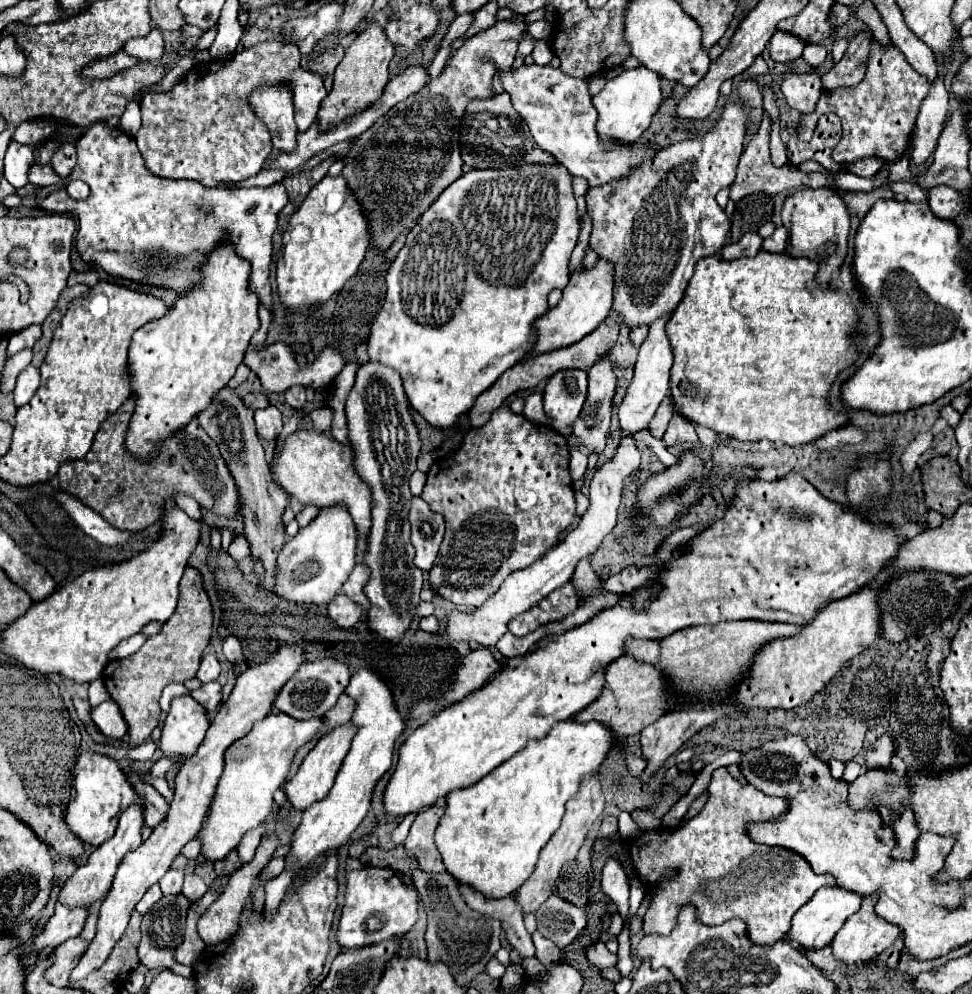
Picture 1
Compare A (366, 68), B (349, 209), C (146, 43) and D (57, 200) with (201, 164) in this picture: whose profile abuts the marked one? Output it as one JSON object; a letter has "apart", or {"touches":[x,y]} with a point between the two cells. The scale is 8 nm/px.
{"A":{"touches":[320,106]},"B":"apart","C":"apart","D":{"touches":[168,178]}}

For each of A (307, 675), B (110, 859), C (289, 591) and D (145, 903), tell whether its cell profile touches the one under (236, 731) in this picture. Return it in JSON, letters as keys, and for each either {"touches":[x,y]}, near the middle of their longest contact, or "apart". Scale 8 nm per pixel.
{"A":{"touches":[285,683]},"B":{"touches":[120,863]},"C":"apart","D":{"touches":[144,892]}}

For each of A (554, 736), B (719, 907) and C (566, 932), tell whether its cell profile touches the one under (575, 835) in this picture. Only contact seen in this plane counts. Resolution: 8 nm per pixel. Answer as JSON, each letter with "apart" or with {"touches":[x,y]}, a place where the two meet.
{"A":{"touches":[555,831]},"B":"apart","C":{"touches":[544,901]}}

